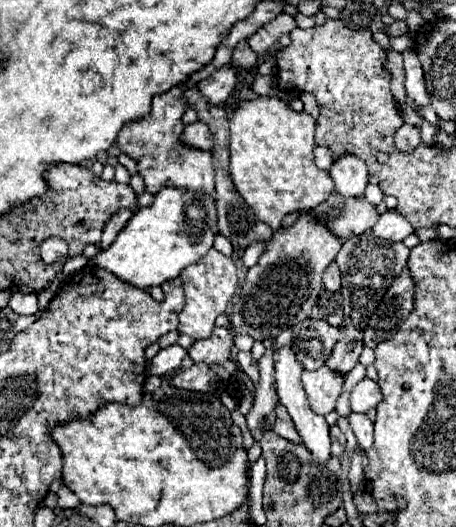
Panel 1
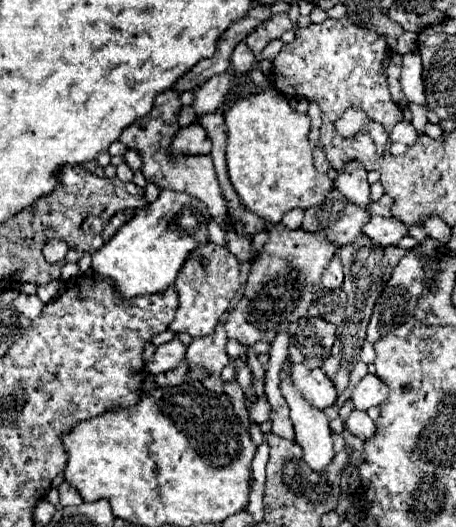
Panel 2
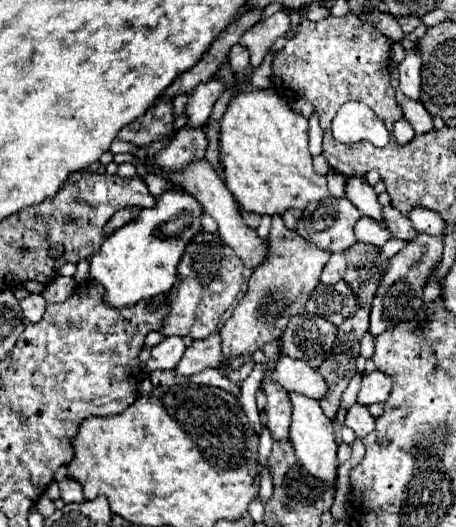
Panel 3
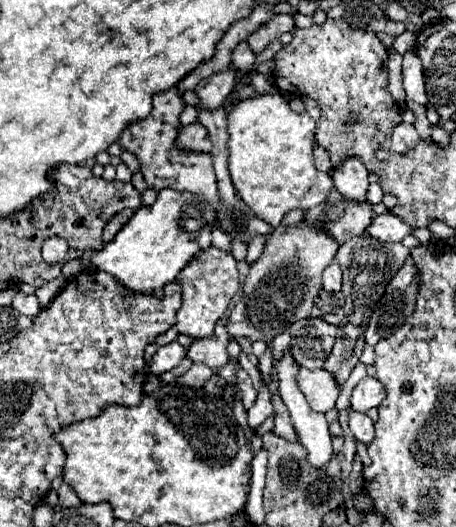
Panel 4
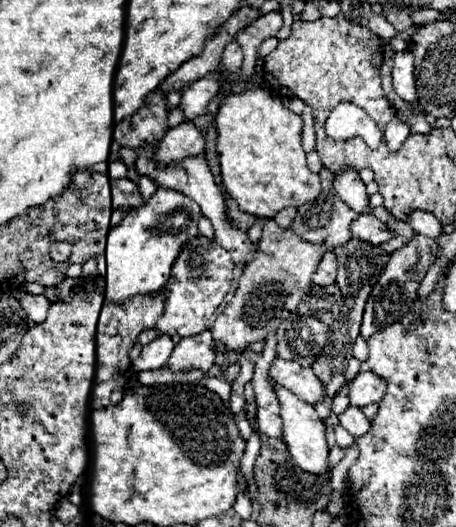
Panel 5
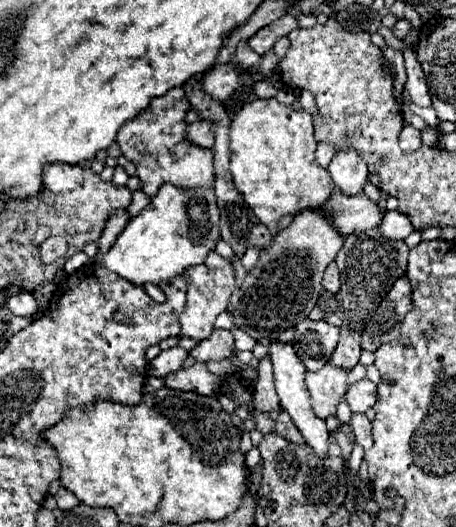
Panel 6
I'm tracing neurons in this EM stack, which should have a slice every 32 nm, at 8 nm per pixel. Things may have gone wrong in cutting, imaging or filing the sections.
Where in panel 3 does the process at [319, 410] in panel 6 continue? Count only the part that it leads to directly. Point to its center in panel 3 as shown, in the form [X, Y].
[296, 376]

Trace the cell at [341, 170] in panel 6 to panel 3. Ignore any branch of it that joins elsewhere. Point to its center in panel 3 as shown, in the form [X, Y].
[362, 195]

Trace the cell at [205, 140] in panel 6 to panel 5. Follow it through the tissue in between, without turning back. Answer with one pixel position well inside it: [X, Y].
[187, 141]

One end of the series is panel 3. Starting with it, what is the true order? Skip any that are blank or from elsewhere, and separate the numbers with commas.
3, 5, 2, 4, 1, 6

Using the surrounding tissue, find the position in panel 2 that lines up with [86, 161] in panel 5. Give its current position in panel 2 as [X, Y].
[77, 160]

